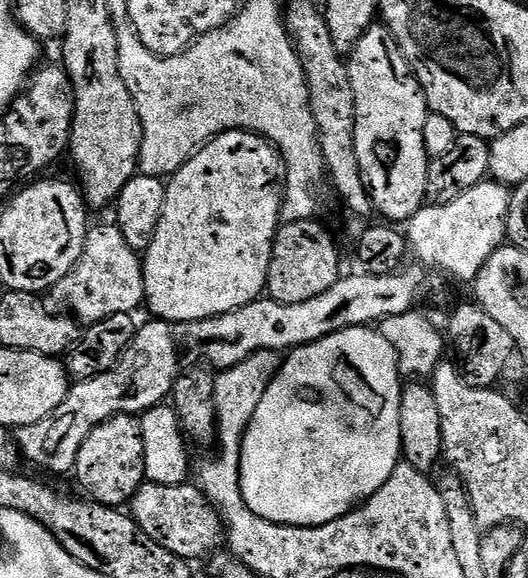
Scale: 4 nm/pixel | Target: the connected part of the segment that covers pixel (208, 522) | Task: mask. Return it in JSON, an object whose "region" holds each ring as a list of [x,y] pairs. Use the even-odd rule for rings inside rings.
{"region":[[[145,481],[132,498],[130,513],[138,528],[142,528],[142,532],[146,532],[150,540],[180,558],[207,559],[217,553],[226,542],[226,531],[220,514],[208,503],[208,497],[195,484],[159,486]]]}

